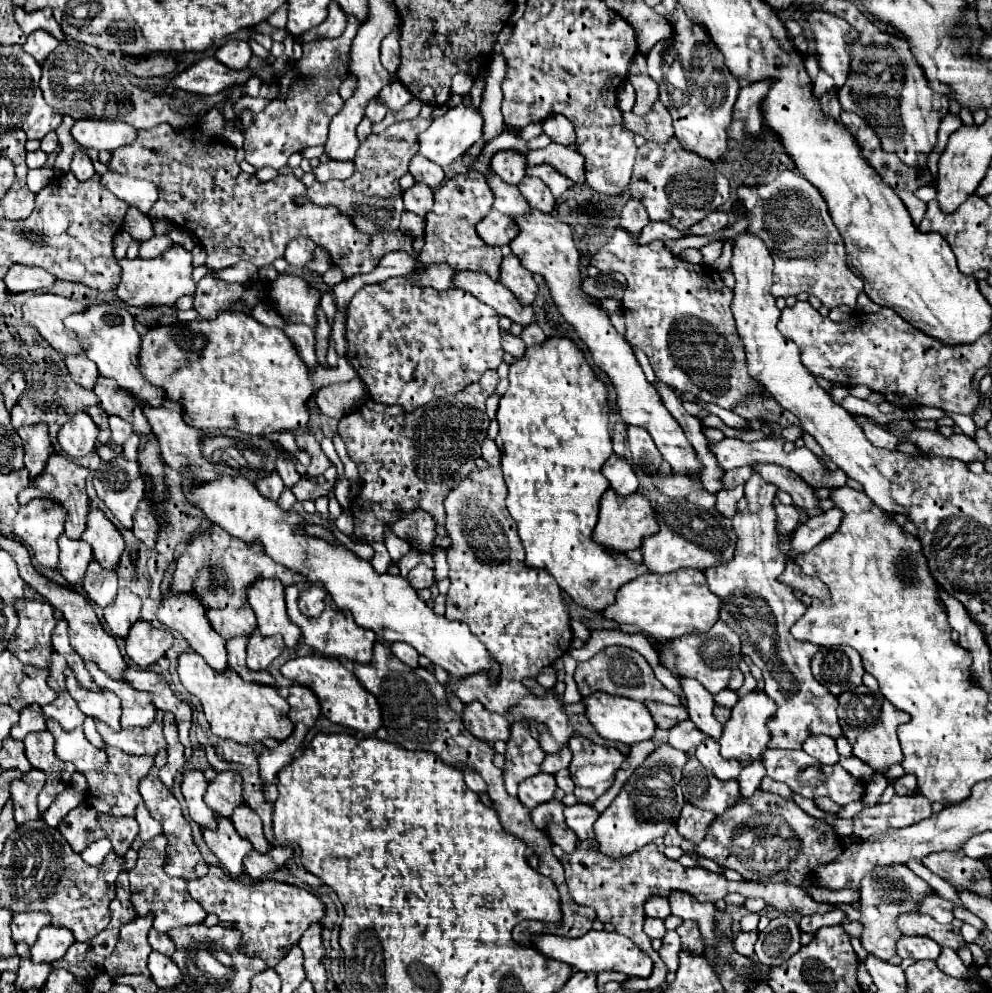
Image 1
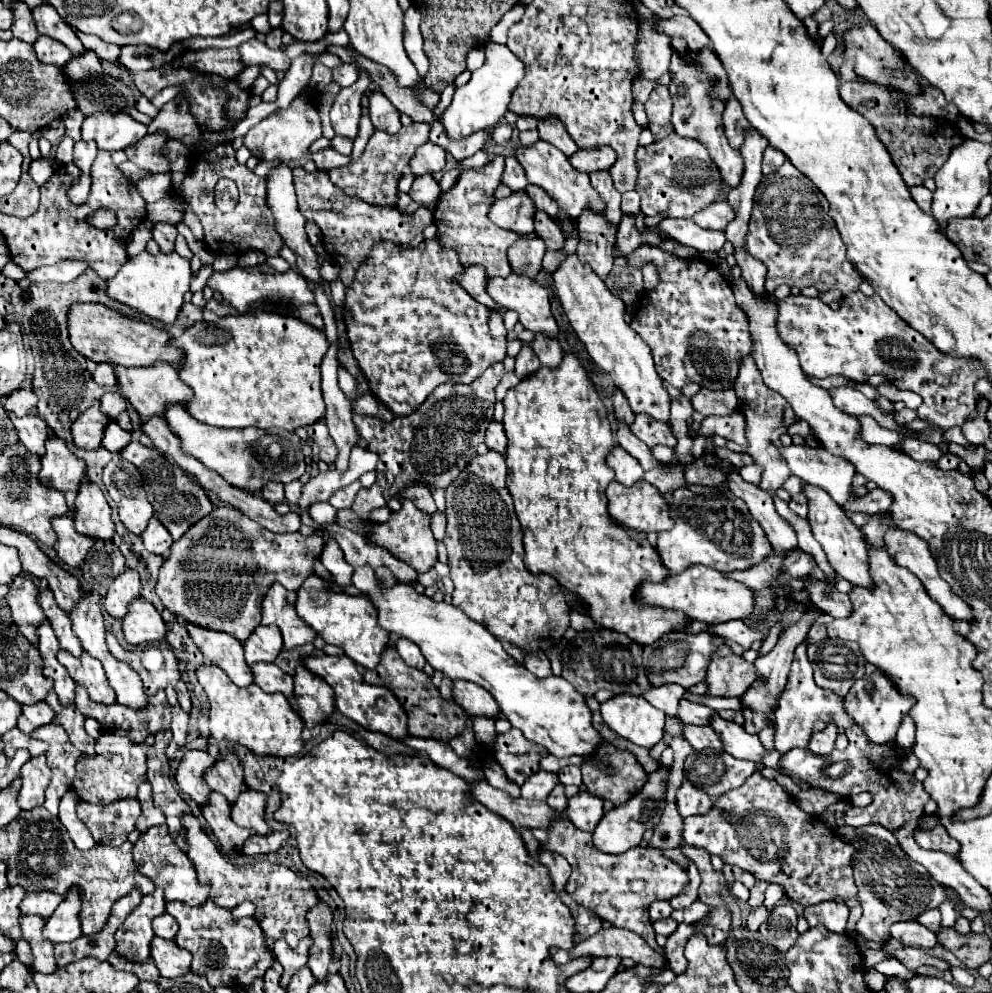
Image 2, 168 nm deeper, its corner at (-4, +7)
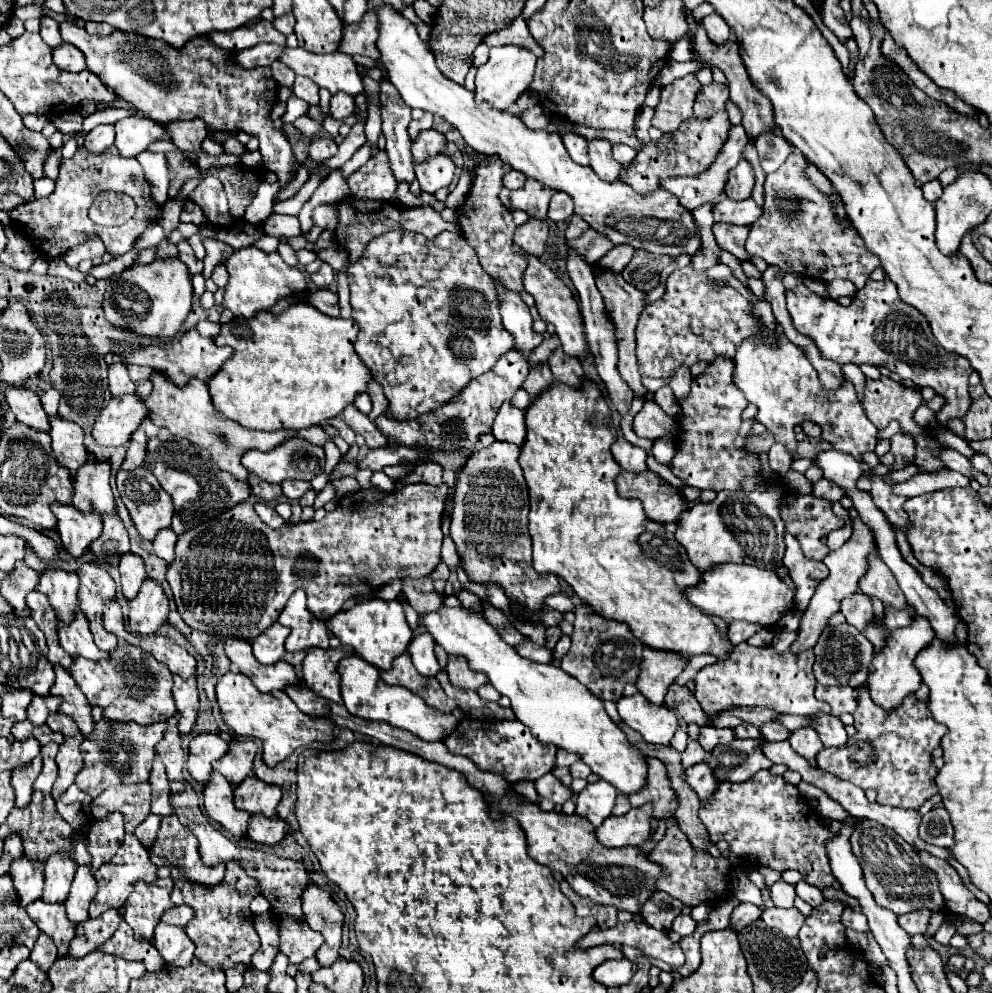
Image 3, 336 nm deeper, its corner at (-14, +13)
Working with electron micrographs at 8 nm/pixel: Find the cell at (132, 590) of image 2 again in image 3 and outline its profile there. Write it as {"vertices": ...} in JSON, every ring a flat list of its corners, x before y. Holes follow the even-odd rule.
{"vertices":[[133,552,123,554,119,560,119,574,121,574,121,588,123,588,125,598,133,600,135,594,139,592,143,580,147,578,143,560]]}

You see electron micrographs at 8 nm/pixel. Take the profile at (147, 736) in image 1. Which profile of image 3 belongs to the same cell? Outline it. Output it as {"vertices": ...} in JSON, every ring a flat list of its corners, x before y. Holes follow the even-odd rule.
{"vertices":[[119,640,119,644,109,652,107,660,83,660,81,656,73,658,71,676,87,696,91,706,101,706,105,718,117,722,137,722,149,726,155,722,165,722,175,714,175,700,171,696,173,678,165,664,159,664,153,656,147,656,139,646]]}

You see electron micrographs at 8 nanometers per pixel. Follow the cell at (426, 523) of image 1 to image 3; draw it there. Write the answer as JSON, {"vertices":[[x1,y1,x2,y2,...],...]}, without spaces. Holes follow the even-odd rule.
{"vertices":[[427,462,427,464,419,464,419,468,415,468,413,476,407,478,407,482,427,482,427,484,433,484,433,486,439,486,443,480,441,480,441,472,443,468,433,464,433,462]]}

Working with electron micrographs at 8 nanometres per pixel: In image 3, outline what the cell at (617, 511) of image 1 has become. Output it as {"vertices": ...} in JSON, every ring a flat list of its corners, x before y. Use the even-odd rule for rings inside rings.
{"vertices":[[621,472,617,476,617,490,625,498,637,498,643,502,649,520,667,524,677,522,685,510,685,500,671,484,659,478,655,472]]}

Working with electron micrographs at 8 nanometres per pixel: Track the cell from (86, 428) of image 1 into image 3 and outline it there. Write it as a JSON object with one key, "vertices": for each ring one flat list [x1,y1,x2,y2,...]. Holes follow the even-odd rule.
{"vertices":[[137,394,111,398,111,402,107,404,107,408,101,412,101,416,97,418,93,426,93,438,105,446,127,446,131,440,131,434,141,426,145,418,149,418,149,412,147,412,145,402]]}

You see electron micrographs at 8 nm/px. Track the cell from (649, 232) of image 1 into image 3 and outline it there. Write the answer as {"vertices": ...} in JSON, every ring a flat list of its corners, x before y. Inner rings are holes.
{"vertices":[[713,224,713,234,717,238,717,244,737,256,739,260,747,262,751,256,747,256,745,240,747,240,749,226,735,226,735,224]]}

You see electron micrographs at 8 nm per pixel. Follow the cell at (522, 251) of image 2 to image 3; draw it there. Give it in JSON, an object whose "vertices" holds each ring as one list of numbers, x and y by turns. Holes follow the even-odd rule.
{"vertices":[[529,218,523,226,517,226,513,242,521,246,527,254,533,254,539,258,547,250,547,238,549,238,547,220]]}

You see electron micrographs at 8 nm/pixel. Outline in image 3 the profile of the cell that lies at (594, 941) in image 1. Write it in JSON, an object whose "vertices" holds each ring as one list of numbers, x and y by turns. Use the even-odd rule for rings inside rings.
{"vertices":[[631,920,627,924,619,922,615,928,609,930,591,930,587,936,579,940,581,948,601,946,601,944,633,946,641,950,645,956,663,960,673,968,679,968,685,962,685,954,679,948,679,944,671,942,671,938,665,932,659,932,641,920]]}

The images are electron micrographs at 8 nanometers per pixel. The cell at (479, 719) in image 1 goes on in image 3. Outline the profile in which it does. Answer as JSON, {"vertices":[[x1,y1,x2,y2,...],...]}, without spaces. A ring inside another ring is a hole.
{"vertices":[[449,656,445,672,449,674,451,684,463,690,477,690,479,686,487,684,487,676,479,676,479,672,471,672,471,668,467,668,467,660,459,660,459,656]]}

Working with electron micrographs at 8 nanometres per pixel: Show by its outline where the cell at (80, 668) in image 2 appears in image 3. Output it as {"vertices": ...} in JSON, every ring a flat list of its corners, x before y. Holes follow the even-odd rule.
{"vertices":[[79,608,75,612,75,620,71,624,63,624,59,620,57,634,59,634,59,644,71,656,83,656,83,658,89,658,89,660,107,658,107,652,103,652,95,646,87,618,83,616,83,612]]}

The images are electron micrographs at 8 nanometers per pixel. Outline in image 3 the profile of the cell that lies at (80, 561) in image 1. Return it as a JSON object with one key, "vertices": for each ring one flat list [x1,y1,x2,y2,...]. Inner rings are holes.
{"vertices":[[51,504,53,514,57,516,57,532,63,542,63,548,73,556,79,558,85,554,89,544,99,538,103,528,101,516,83,514,71,504]]}

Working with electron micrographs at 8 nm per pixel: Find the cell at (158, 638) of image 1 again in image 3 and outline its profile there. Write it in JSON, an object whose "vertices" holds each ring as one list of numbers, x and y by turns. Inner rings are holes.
{"vertices":[[147,578,135,600,129,602,131,632,141,636,151,634,167,620,167,614,169,614,169,600,163,588]]}

